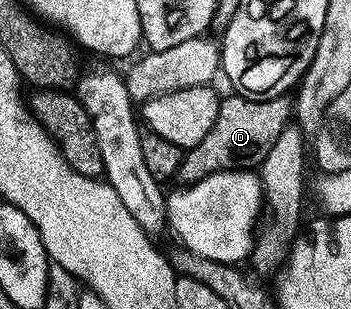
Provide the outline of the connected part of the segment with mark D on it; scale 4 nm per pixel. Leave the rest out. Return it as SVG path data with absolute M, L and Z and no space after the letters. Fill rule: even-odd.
M230 93L220 100L218 116L205 139L187 150L179 165L177 180L184 185L196 184L211 174L230 169L249 170L262 164L282 129L294 115L294 103L289 96L251 98Z

